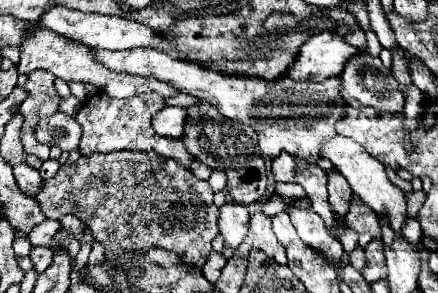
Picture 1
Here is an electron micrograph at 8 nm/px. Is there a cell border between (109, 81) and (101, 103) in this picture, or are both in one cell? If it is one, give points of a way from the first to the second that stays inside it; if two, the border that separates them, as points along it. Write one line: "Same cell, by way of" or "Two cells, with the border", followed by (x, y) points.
Two cells, with the border (98, 90), (104, 91), (107, 95), (117, 99), (130, 99), (141, 93), (155, 92), (165, 100)

